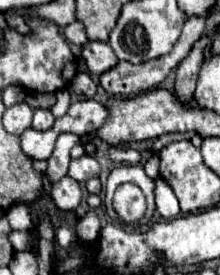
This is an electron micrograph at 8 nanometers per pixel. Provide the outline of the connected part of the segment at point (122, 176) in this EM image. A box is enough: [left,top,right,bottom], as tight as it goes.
[104,166,156,228]

